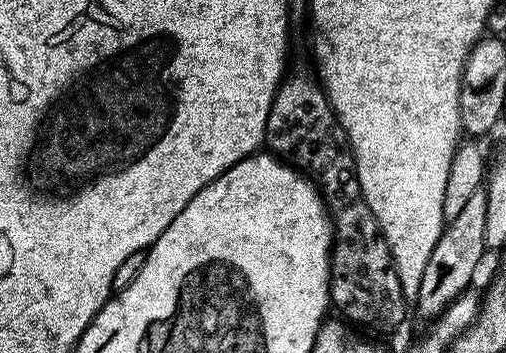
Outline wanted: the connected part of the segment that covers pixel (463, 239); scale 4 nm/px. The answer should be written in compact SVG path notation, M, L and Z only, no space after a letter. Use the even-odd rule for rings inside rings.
M485 190L473 193L463 206L459 215L447 222L442 229L442 235L432 249L428 263L424 268L424 275L420 280L420 289L416 298L418 315L425 321L433 321L452 306L459 295L467 292L474 274L478 271L478 262L482 254L488 251L484 241L484 224L488 221L488 197Z

